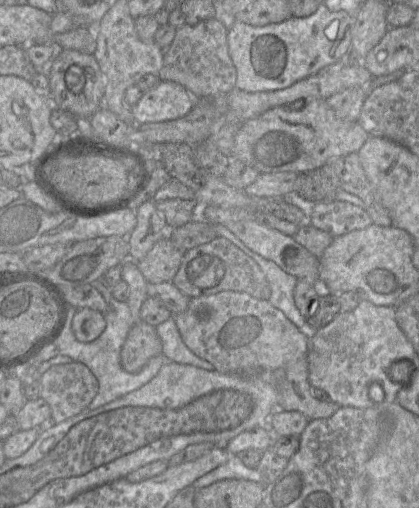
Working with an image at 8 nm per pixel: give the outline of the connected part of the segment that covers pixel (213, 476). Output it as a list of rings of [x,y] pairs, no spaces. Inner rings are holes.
[[[234,454],[226,463],[201,476],[192,485],[198,490],[225,479],[242,479],[263,483],[259,471],[246,467],[238,455]]]

